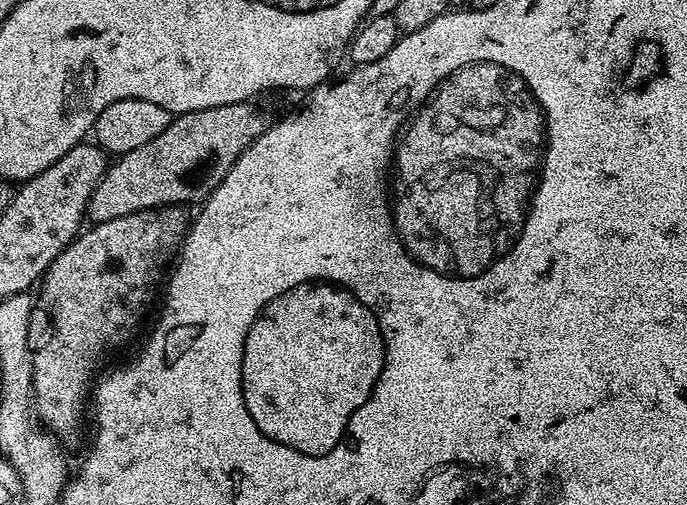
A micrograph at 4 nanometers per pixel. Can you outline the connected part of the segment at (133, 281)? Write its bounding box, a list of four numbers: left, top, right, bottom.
[32,206,190,441]

